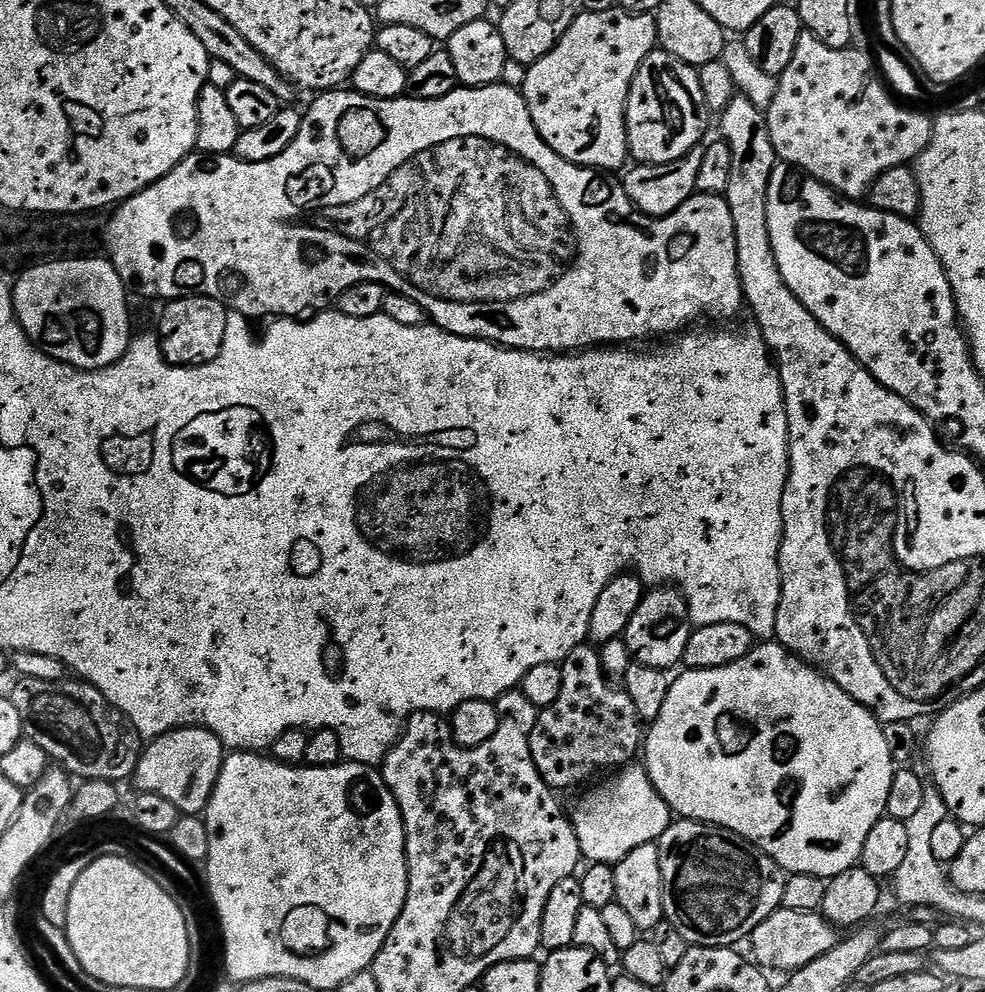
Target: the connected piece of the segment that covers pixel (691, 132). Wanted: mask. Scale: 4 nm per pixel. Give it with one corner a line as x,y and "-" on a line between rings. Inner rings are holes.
653,50
634,78
624,117
628,127
628,151
636,164
665,164
681,160
701,143
710,119
697,69
674,54

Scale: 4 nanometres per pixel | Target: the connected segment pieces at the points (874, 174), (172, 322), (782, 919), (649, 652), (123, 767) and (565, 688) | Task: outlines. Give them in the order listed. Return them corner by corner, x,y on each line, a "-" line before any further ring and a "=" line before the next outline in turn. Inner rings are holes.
803,32
798,38
798,50
794,50
794,58
790,58
790,66
786,66
786,70
777,79
777,93
774,94
774,100
766,111
768,125
770,126
770,142
774,146
777,157
783,163
791,164
793,168
799,168
800,171
806,172
816,180
822,181
827,188
833,188
839,195
854,201
867,197
868,189
871,188
872,183
886,170
903,168
919,160
920,155
926,150
926,146
930,146
932,125
934,123
931,115
929,117
923,116
920,112
911,112
908,108
899,108
892,101
893,93
887,87
884,89
880,85
880,80
876,77
876,68
872,65
871,58
866,53
859,52
858,48
856,46
851,48
831,48
826,46
826,42
818,42
818,38
814,38
814,34
=
186,294
167,301
163,308
156,334
160,337
160,348
168,364
172,367
196,367
218,358
225,342
230,311
221,300
199,294
=
781,906
753,930
750,937
751,955
761,969
777,968
783,974
791,974
814,962
814,958
822,958
826,950
834,950
841,938
836,925
820,912
803,912
=
656,586
645,591
638,610
634,610
634,618
630,618
630,626
626,626
623,642
630,650
633,661
646,666
672,670
683,661
686,642
690,642
694,625
690,618
688,600
684,593
672,586
=
20,678
17,681
16,689
10,692
10,699
14,706
18,706
18,714
22,714
24,735
45,751
49,761
55,762
65,772
81,781
121,782
120,780
126,779
127,776
129,779
135,773
142,751
141,738
133,724
92,684
80,678
65,678
54,682
42,682
38,678
=
585,642
570,650
570,654
560,664
560,669
562,694
558,694
558,702
554,702
549,708
539,709
536,725
530,734
532,760
538,766
544,781
553,790
576,788
584,783
587,785
597,779
595,776
599,772
619,770
633,763
641,751
642,741
646,736
645,725
638,710
634,710
634,701
630,699
630,694
626,694
623,687
614,682
613,677
605,674
599,651
591,643

